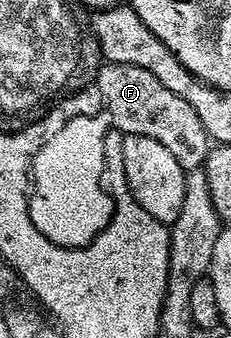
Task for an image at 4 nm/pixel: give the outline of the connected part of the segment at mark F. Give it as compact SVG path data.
M104 62L96 73L94 85L104 97L104 110L109 123L120 129L121 135L150 136L158 140L174 156L187 172L203 167L210 149L210 139L202 120L194 113L194 108L179 96L174 96L159 83L156 76L146 72L146 68L134 68L134 64L114 64Z

